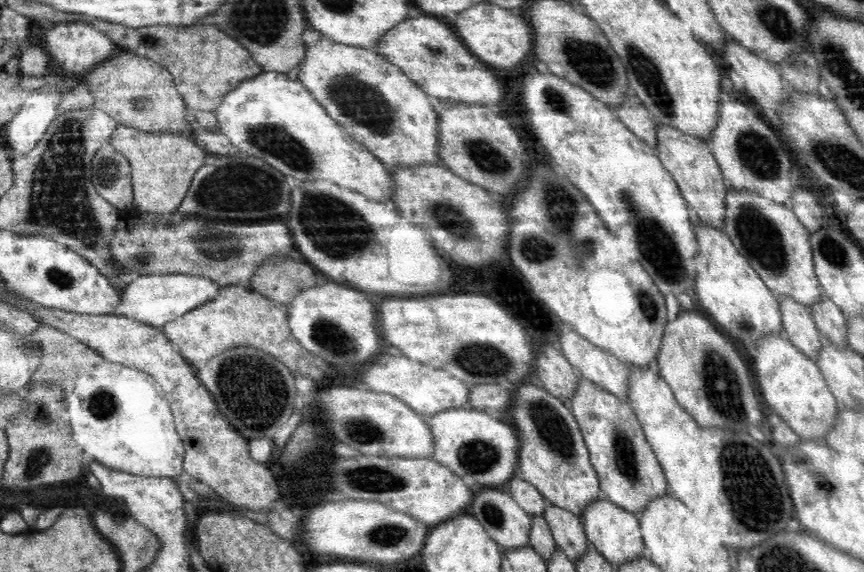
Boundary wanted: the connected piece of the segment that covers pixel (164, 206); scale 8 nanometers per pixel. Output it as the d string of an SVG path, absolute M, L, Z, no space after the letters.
M118 123L108 142L123 154L131 167L133 205L142 212L168 215L181 206L193 178L204 166L208 153L194 140L171 132L144 132Z

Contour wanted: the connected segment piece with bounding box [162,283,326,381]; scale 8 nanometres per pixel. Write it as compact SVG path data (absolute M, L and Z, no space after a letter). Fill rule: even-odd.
M243 283L221 287L216 296L211 302L176 318L175 321L167 322L162 328L192 370L199 371L216 354L222 354L226 350L253 346L283 362L294 375L299 373L317 381L324 380L326 372L318 369L314 356L293 338L292 331L288 329L288 305L267 298Z

